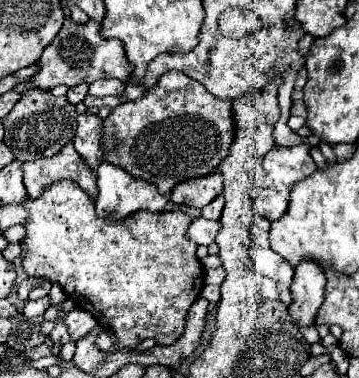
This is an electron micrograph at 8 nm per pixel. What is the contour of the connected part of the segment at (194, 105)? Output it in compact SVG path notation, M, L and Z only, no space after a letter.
M181 71L165 73L153 89L137 101L127 101L117 105L111 115L103 121L103 145L107 149L107 163L127 169L129 175L145 179L157 187L159 193L169 193L175 185L211 175L219 163L229 155L229 147L235 139L235 119L231 101L213 97L199 81L187 77Z

